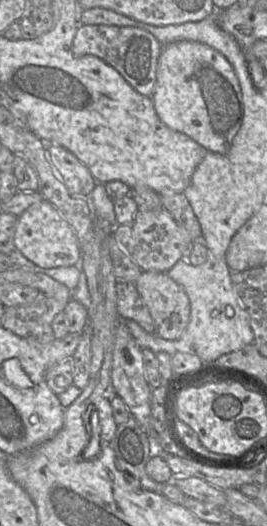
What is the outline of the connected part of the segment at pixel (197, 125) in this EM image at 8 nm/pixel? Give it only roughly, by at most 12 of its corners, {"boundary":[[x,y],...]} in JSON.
{"boundary":[[162,46],[151,99],[167,127],[227,153],[242,124],[232,65]]}

